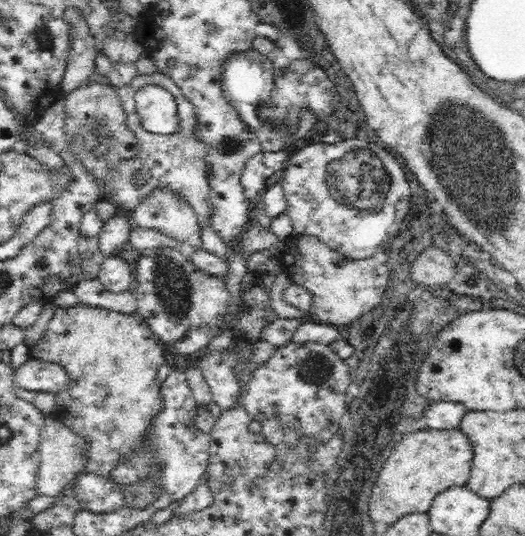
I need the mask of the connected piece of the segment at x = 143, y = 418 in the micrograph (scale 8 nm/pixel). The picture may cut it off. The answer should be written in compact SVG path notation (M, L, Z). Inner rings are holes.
M76 302L75 306L54 308L38 346L30 350L32 358L61 364L68 371L69 383L57 394L55 413L64 424L92 441L86 470L108 475L121 453L130 452L130 446L138 437L144 442L143 426L161 405L158 396L160 384L155 378L157 370L165 364L165 358L158 343L149 326L135 313L124 314Z

